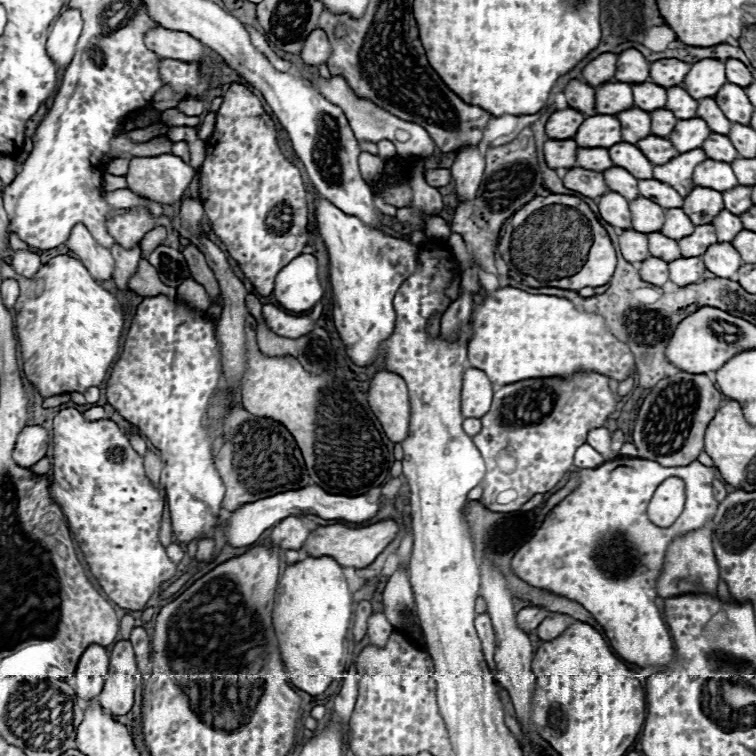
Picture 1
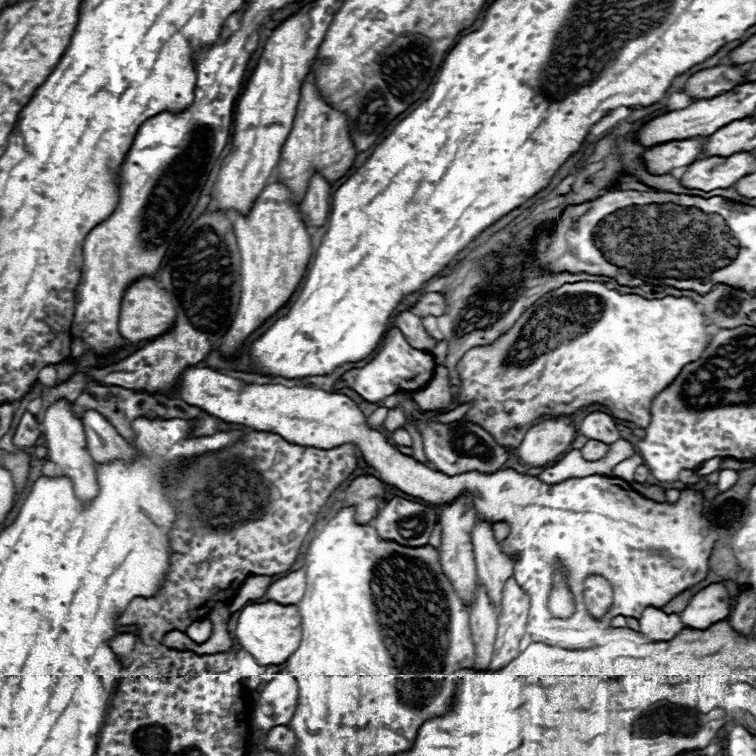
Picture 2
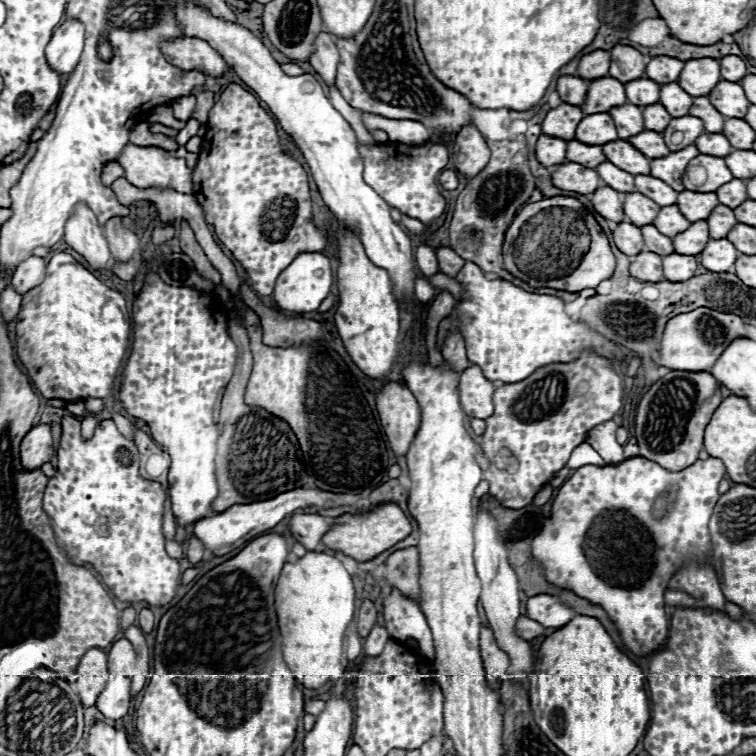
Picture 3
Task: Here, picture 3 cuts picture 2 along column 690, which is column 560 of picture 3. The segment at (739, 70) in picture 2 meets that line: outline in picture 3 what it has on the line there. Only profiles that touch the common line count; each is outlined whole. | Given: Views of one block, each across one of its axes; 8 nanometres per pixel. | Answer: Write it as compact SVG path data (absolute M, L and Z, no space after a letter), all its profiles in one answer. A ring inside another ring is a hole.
M560 76L558 82L556 82L556 90L566 104L580 106L586 98L588 84L590 84L588 80L582 80L582 78L576 78L576 76Z

